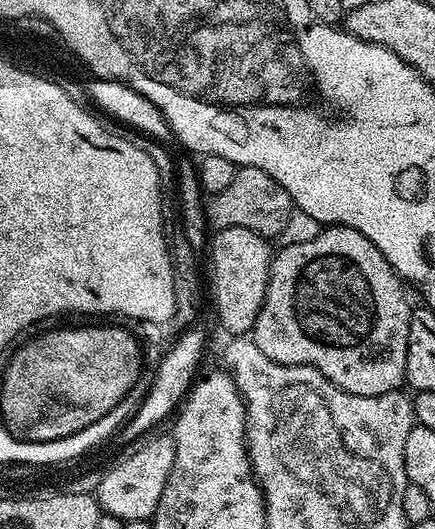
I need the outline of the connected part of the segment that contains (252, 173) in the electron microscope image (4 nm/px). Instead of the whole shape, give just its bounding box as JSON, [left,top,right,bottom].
[208,167,294,237]

